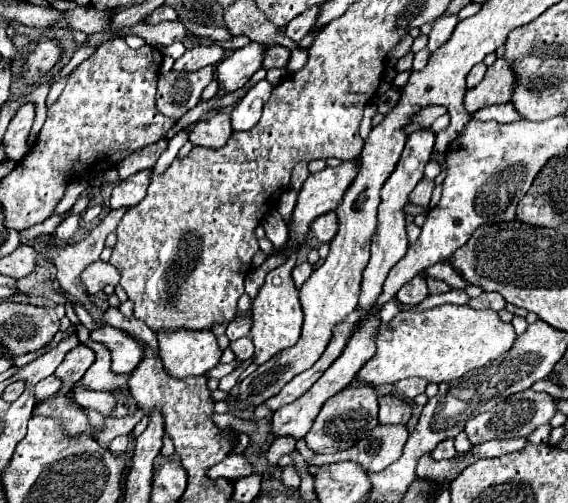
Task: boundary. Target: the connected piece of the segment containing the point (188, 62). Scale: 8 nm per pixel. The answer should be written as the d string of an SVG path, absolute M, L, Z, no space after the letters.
M214 44L214 46L194 46L190 50L186 50L176 62L174 62L174 70L200 70L208 64L218 64L224 58L224 50Z

